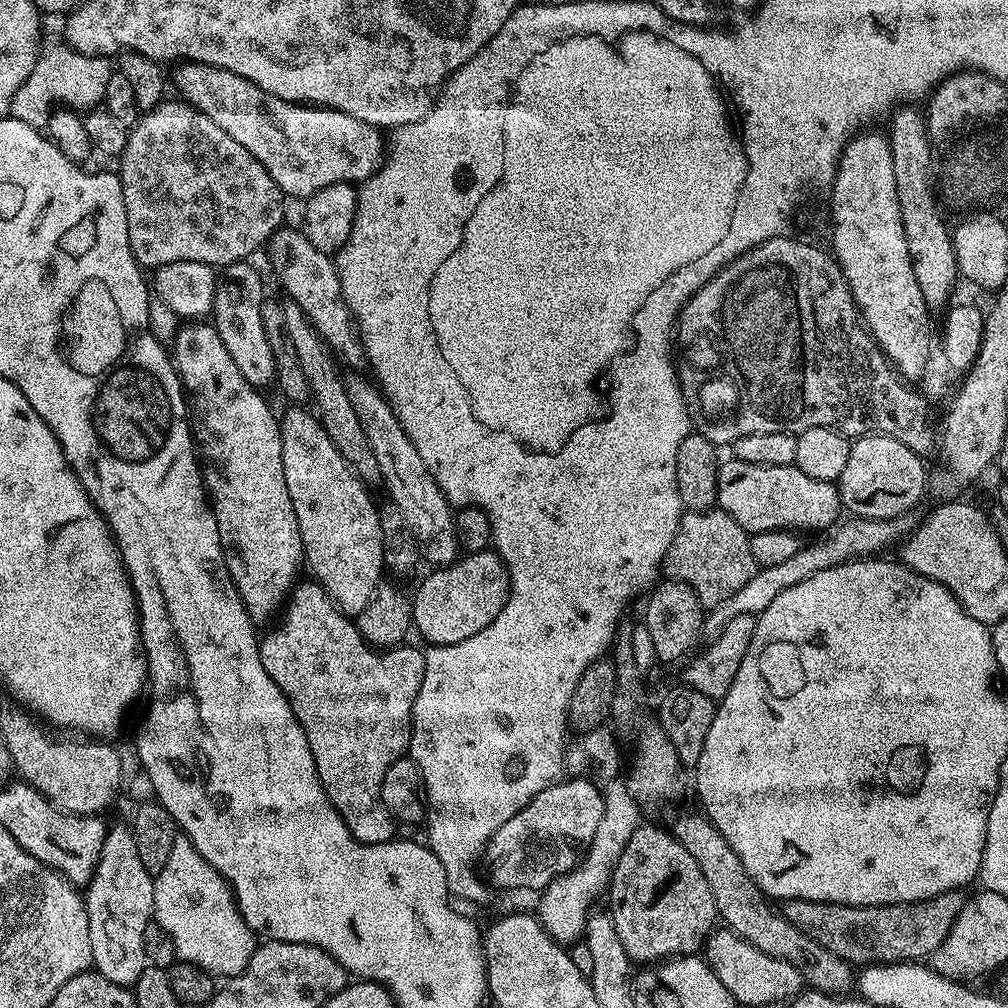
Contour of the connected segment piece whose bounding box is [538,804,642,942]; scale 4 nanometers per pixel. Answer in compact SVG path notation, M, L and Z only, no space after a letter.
M604 804L604 817L590 851L581 859L572 871L556 880L551 880L543 889L540 900L538 919L552 937L561 942L575 942L584 935L584 927L593 907L592 900L607 889L614 866L618 858L622 858L622 850L626 850L626 842L630 842L630 834L638 830L642 823L642 812L632 812L632 804L628 804L628 812L612 812L612 804Z

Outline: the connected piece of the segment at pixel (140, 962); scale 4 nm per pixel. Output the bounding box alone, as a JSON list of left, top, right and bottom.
[83,823,154,986]

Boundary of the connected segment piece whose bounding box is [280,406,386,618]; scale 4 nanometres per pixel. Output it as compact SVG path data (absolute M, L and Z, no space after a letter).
M292 406L280 420L282 438L282 474L286 474L286 490L290 490L290 502L294 502L294 514L298 518L298 530L304 547L307 567L312 567L315 583L327 590L328 596L346 616L357 617L372 601L377 586L385 575L384 543L380 525L380 509L372 501L369 489L353 472L351 466L338 454L338 446L330 442L330 434L319 419L307 407Z

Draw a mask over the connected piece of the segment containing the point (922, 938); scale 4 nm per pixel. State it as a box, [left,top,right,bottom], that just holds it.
[783,891,964,966]

